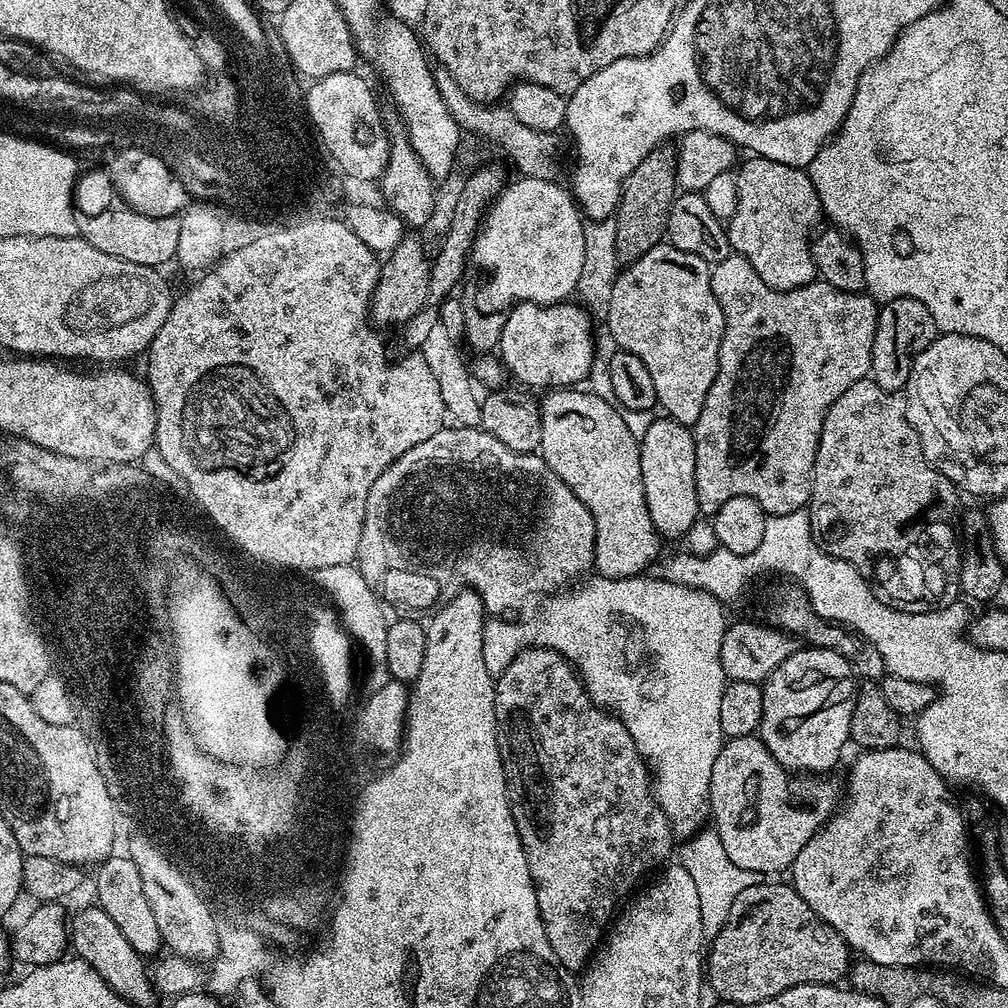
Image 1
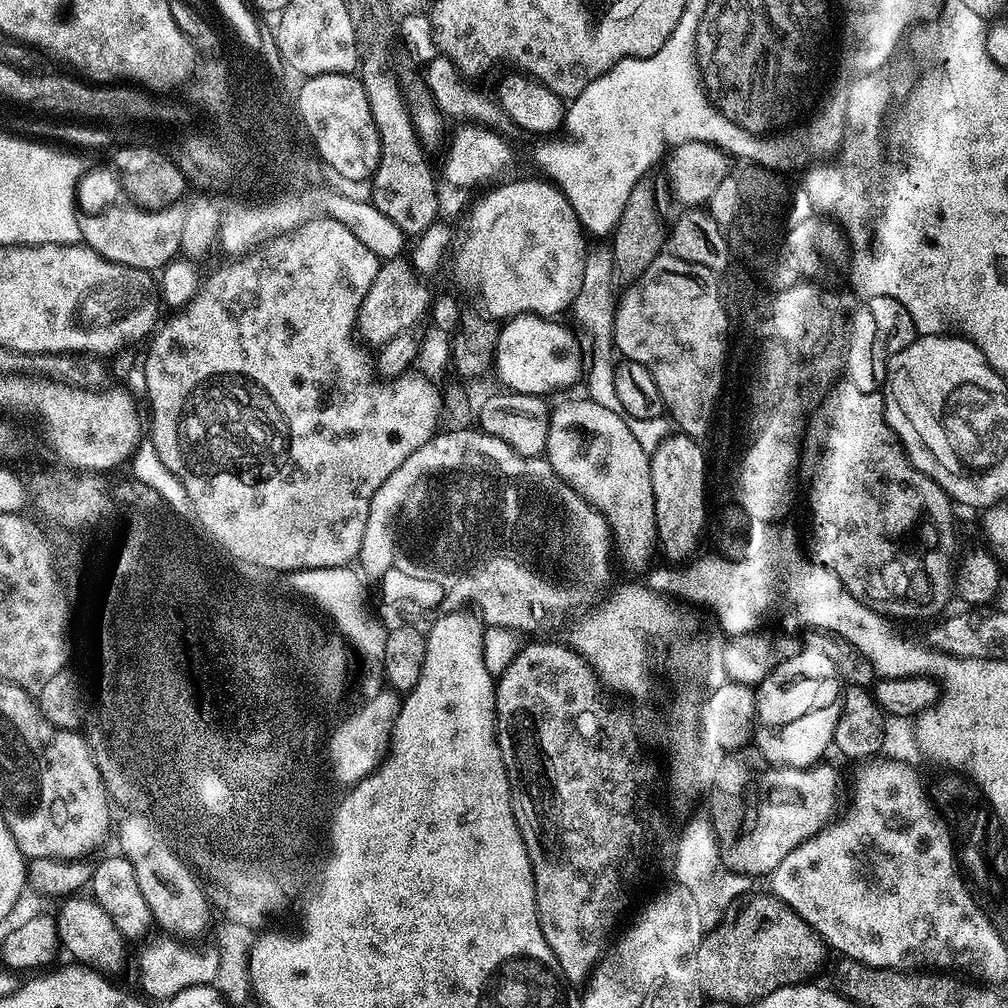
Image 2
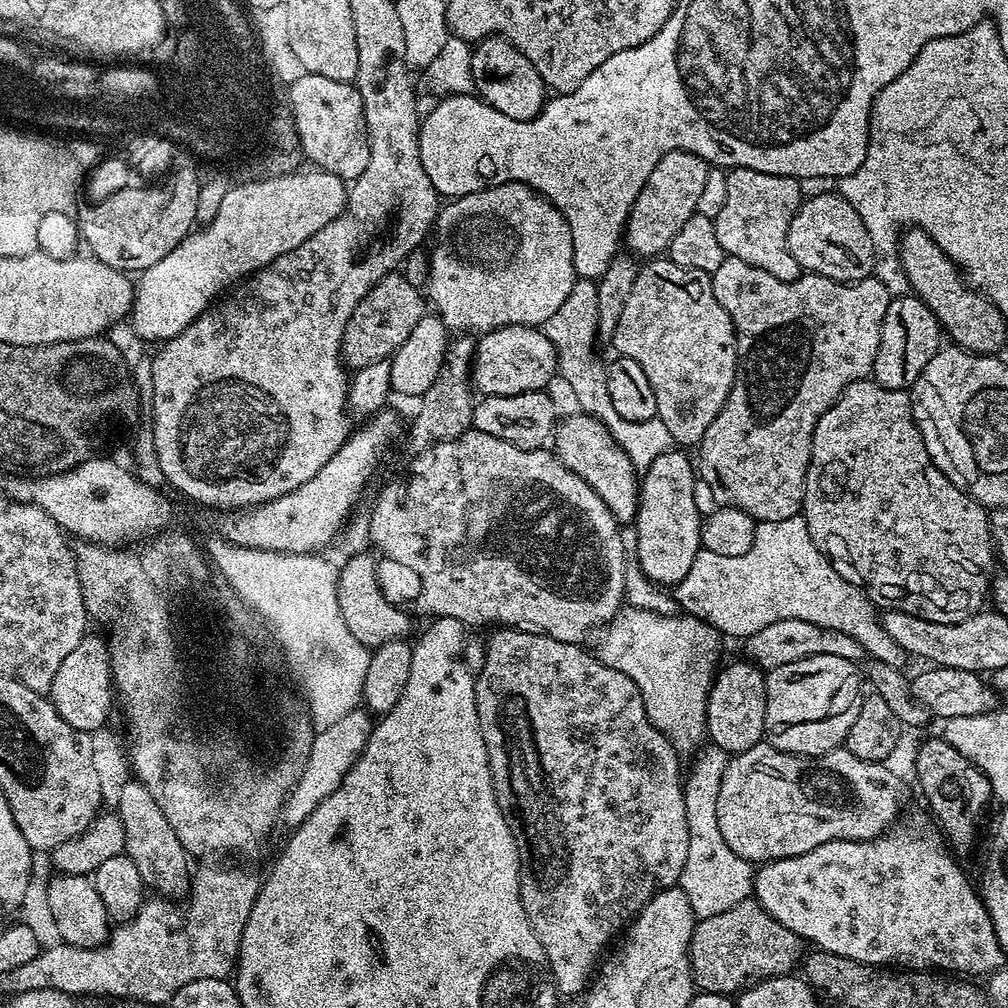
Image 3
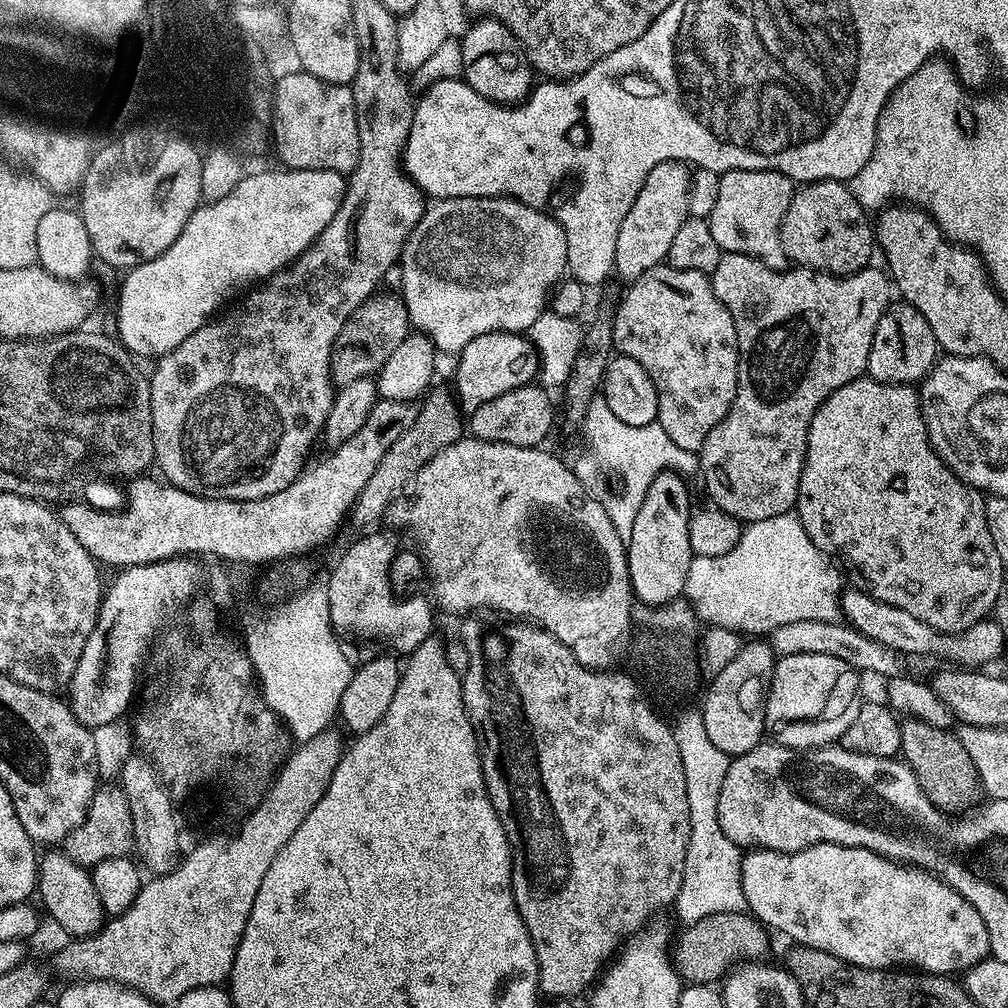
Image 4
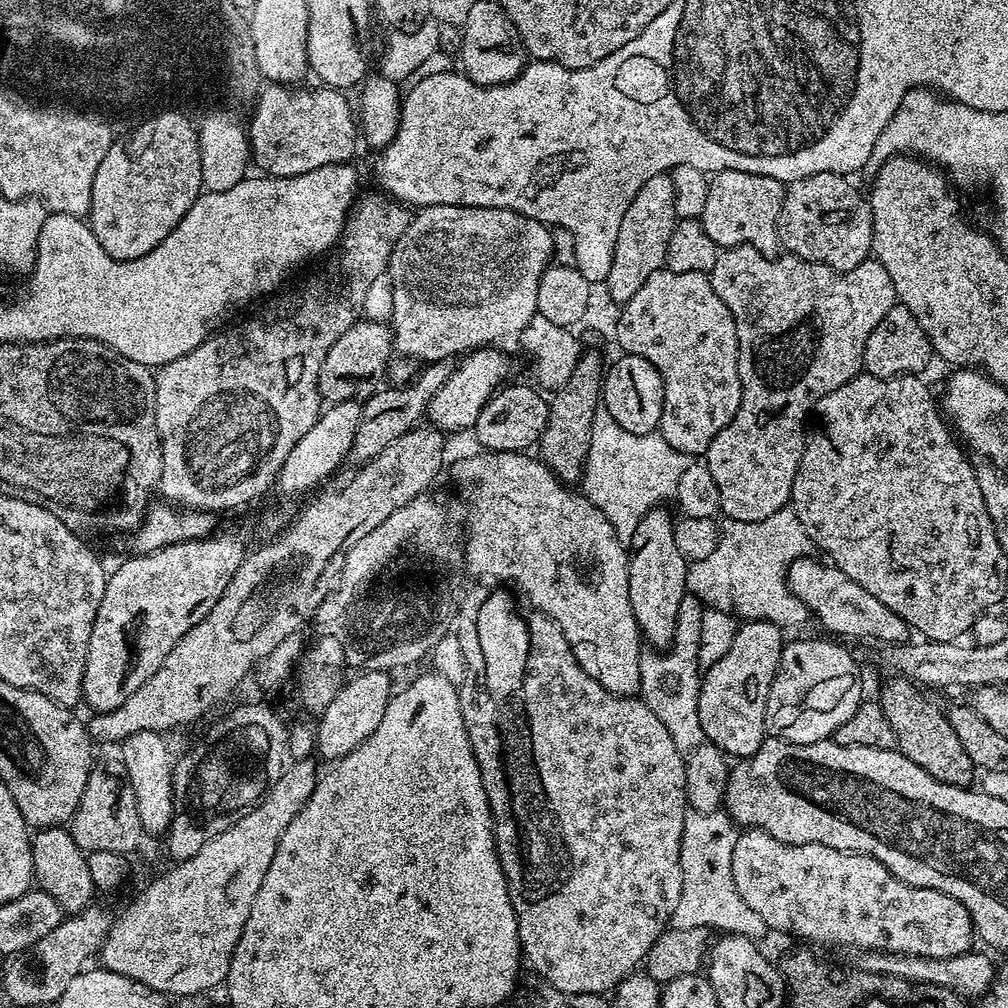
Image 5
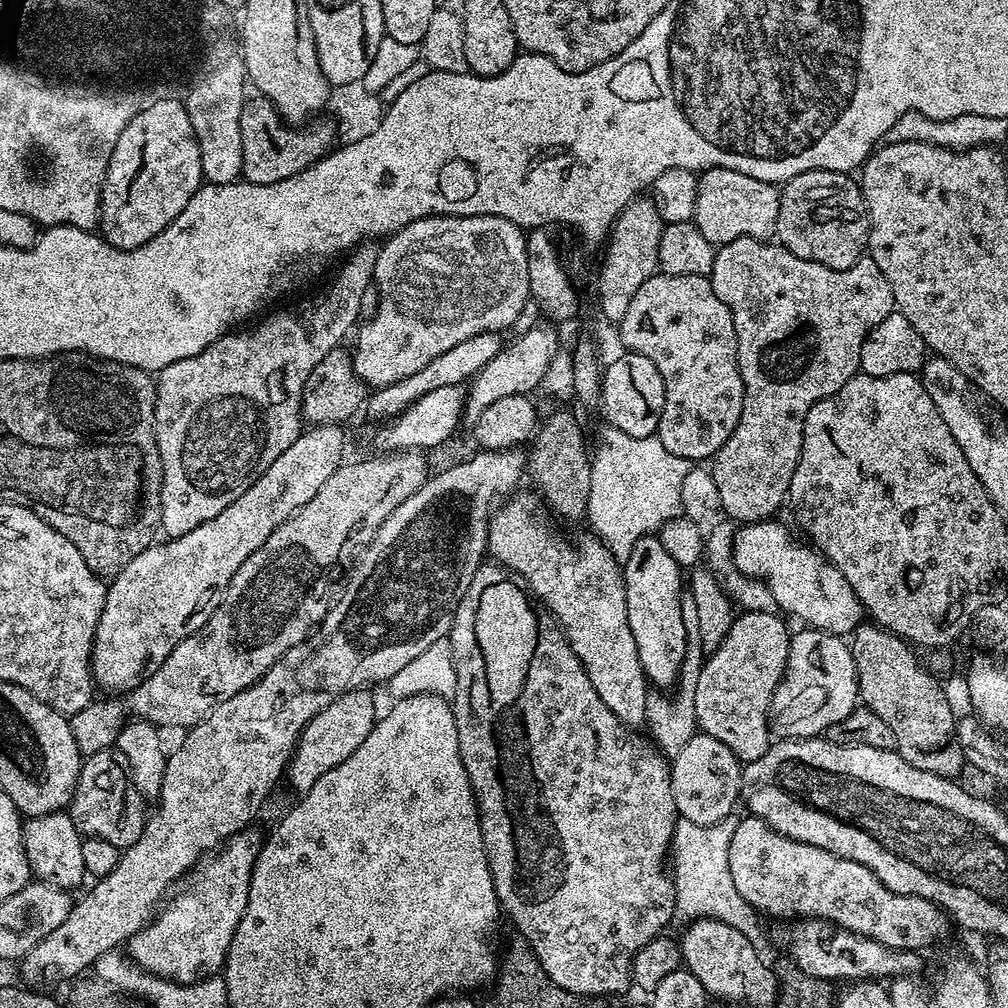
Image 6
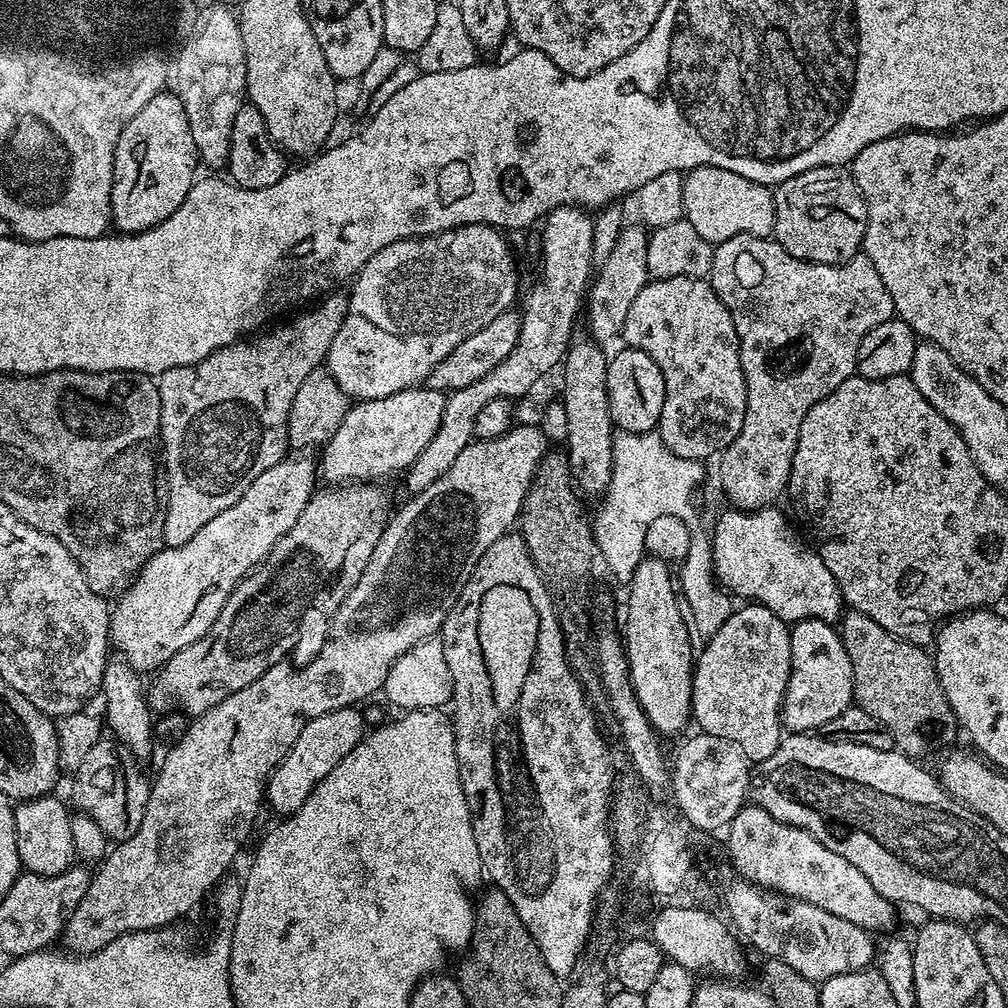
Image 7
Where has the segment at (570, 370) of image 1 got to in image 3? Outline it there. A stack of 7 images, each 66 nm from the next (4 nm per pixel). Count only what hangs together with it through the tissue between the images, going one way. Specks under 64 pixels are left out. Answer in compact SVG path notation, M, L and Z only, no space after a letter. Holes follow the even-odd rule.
M515 324L493 328L479 337L470 383L480 396L538 392L549 387L547 384L557 372L556 345L546 338L544 331L536 326Z

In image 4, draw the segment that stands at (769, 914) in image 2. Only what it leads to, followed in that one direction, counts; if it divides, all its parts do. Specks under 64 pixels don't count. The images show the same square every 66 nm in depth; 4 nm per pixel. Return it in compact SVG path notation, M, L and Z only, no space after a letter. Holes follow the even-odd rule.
M727 912L726 914L710 914L710 918L702 918L698 922L687 925L683 929L680 941L674 944L674 963L677 972L688 984L712 984L723 981L730 969L737 962L756 962L768 948L768 936L765 925L761 924L755 916L744 912Z

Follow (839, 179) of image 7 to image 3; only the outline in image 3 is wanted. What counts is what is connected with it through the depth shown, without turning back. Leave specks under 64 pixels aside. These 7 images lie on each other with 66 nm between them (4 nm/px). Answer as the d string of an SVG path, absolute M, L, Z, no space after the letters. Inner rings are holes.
M836 190L820 192L801 203L790 222L788 249L805 273L841 282L865 280L873 275L878 263L876 247L872 245L862 218L858 218L858 210Z

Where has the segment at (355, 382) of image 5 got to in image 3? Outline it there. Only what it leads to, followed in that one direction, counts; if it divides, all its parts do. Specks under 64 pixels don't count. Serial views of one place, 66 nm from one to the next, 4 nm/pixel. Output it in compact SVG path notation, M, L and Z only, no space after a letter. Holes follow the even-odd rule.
M396 270L387 272L360 299L358 306L354 306L354 314L350 314L350 322L346 322L344 341L340 347L341 357L349 369L357 370L368 363L389 359L406 342L418 320L425 316L426 300L421 289L419 292L398 273Z

